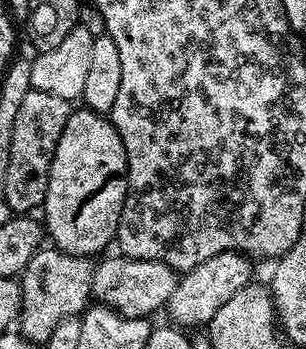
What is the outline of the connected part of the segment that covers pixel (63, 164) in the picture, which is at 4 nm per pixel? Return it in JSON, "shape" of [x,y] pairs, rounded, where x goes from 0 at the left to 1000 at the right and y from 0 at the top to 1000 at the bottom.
{"shape":[[[245,312],[222,332],[222,355],[209,355],[209,378],[196,378],[196,413],[183,413],[183,447],[163,484],[157,550],[144,582],[144,605],[150,602],[144,659],[160,691],[186,713],[209,725],[245,728],[248,736],[294,739],[320,725],[330,731],[337,725],[330,716],[356,693],[363,702],[376,691],[415,539],[405,413],[356,335],[307,315]]]}

